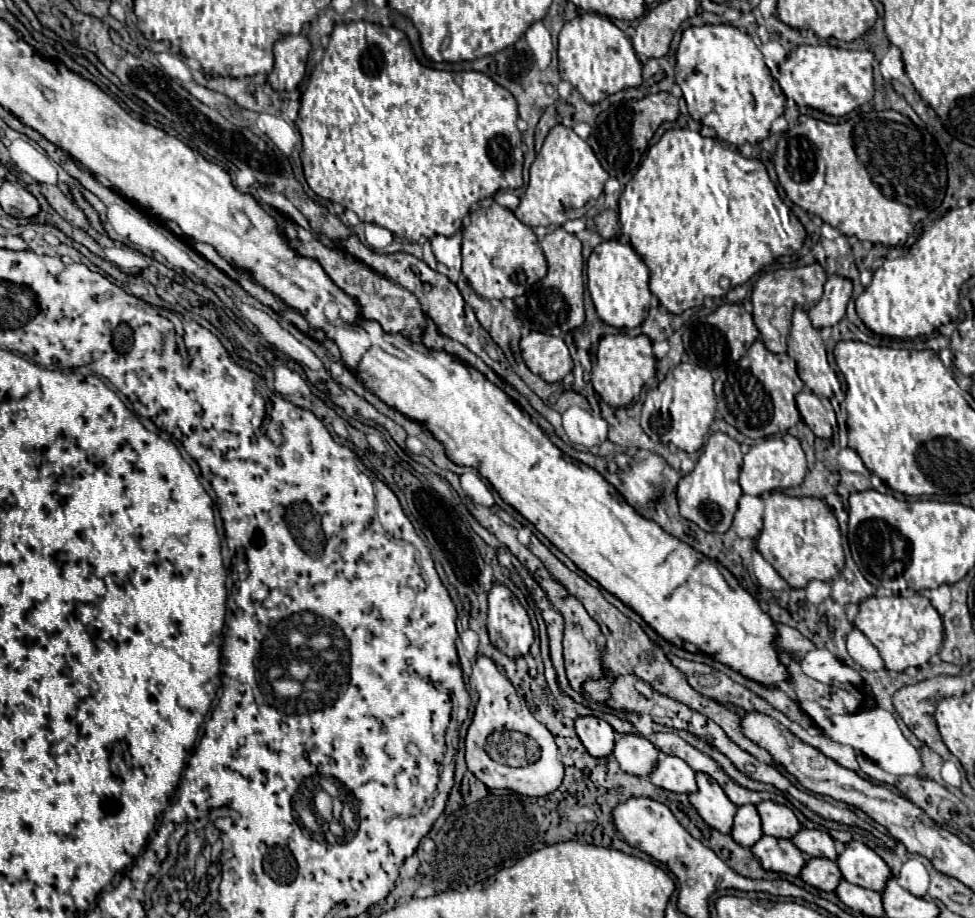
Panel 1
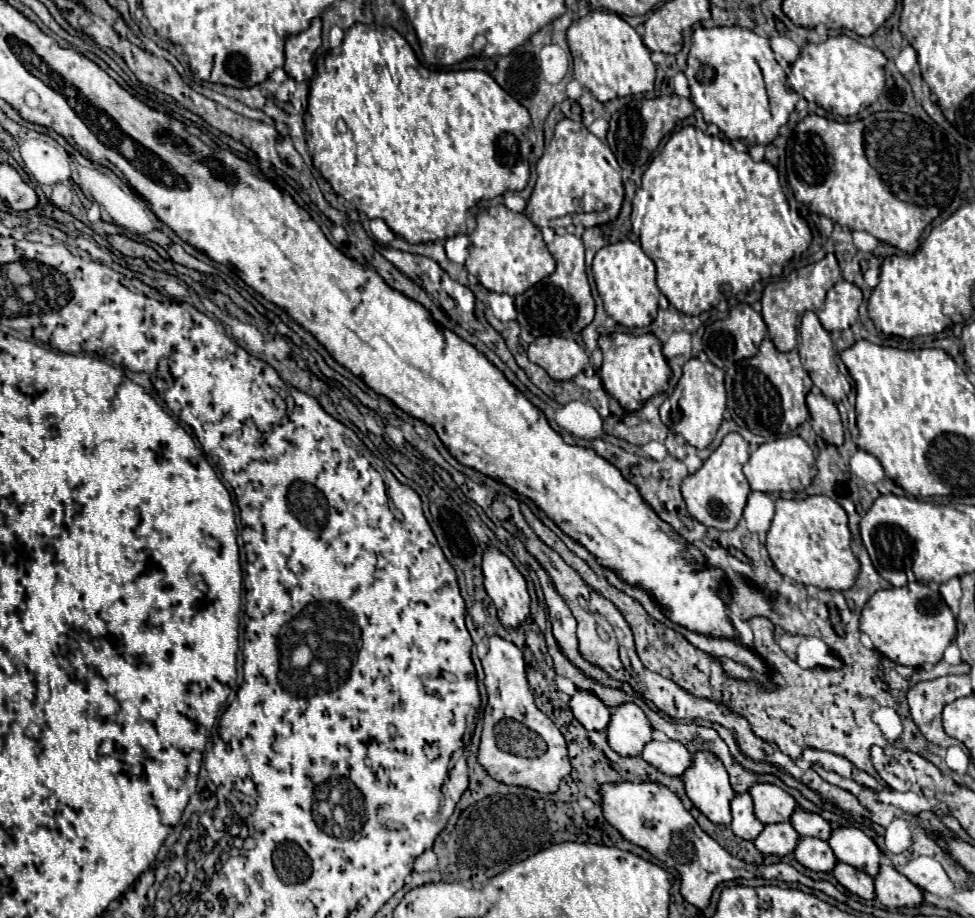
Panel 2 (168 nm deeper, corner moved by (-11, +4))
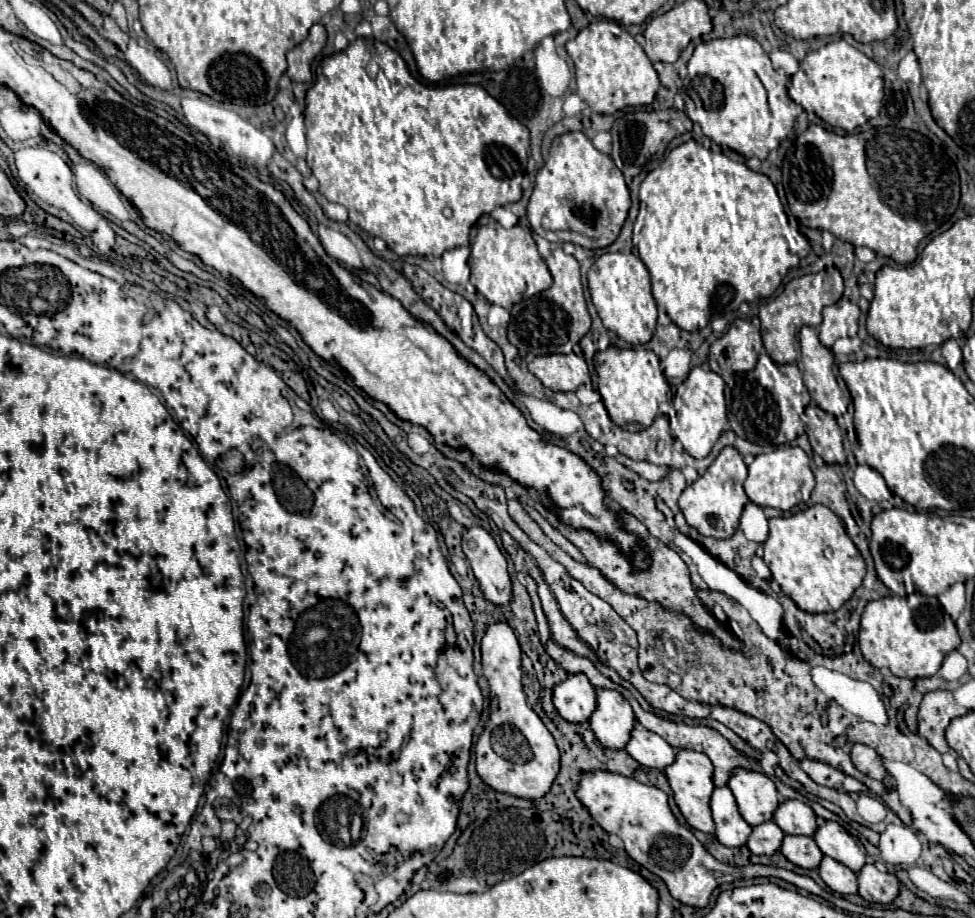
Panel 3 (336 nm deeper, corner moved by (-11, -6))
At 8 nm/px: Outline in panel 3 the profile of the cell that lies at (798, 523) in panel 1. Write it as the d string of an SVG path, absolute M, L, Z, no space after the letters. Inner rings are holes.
M812 505L792 517L770 519L770 535L764 543L762 559L780 589L798 609L808 613L838 611L866 575L864 557L848 537L842 521L824 505Z

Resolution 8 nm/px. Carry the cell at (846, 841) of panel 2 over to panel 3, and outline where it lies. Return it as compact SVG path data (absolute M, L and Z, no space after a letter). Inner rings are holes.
M826 821L824 825L820 825L814 831L812 839L824 855L850 867L854 873L858 873L866 863L864 845L854 839L848 831L844 831L844 827L840 827L836 821Z

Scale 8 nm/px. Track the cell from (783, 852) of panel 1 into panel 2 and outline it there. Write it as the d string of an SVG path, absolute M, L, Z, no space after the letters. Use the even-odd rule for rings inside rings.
M772 823L766 825L764 831L754 839L754 845L764 855L784 857L794 853L798 839L800 835L796 833L796 829L792 829L790 823Z

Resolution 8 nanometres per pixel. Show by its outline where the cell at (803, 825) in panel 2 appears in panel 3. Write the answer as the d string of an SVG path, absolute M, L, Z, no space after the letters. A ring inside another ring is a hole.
M786 799L778 805L772 821L790 835L812 835L816 831L816 815L810 805L798 799Z

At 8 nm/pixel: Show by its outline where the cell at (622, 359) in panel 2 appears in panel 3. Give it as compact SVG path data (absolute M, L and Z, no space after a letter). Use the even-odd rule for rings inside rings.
M608 347L594 357L598 373L598 393L610 419L626 431L644 431L658 417L658 405L672 399L670 385L660 369L660 361L646 349L618 349Z

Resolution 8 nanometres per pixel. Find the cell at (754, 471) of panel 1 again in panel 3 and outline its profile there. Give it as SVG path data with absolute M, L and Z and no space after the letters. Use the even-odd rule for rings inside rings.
M780 447L770 453L758 455L748 465L748 479L744 481L744 491L752 503L780 511L788 511L800 501L808 501L812 489L814 489L814 473L810 469L808 455L800 447Z

